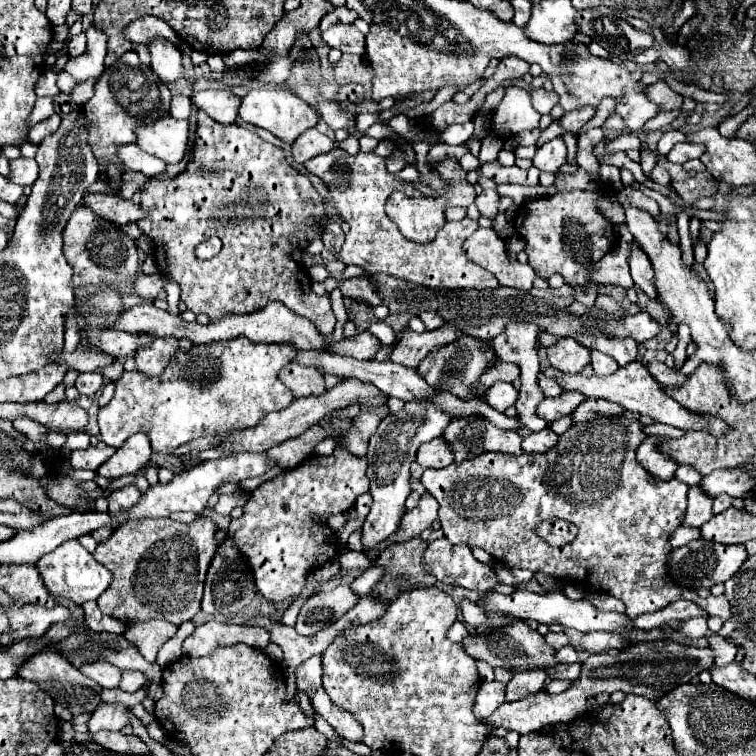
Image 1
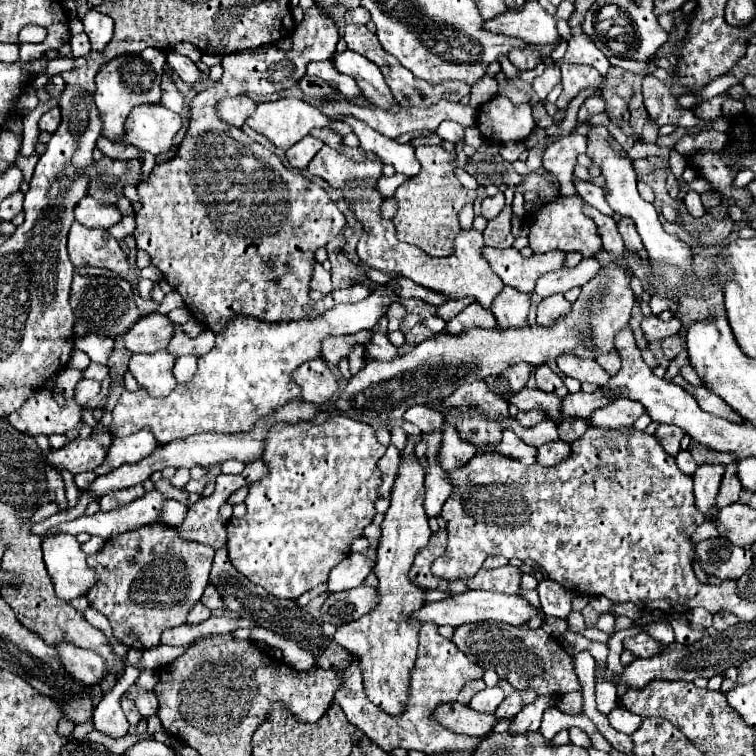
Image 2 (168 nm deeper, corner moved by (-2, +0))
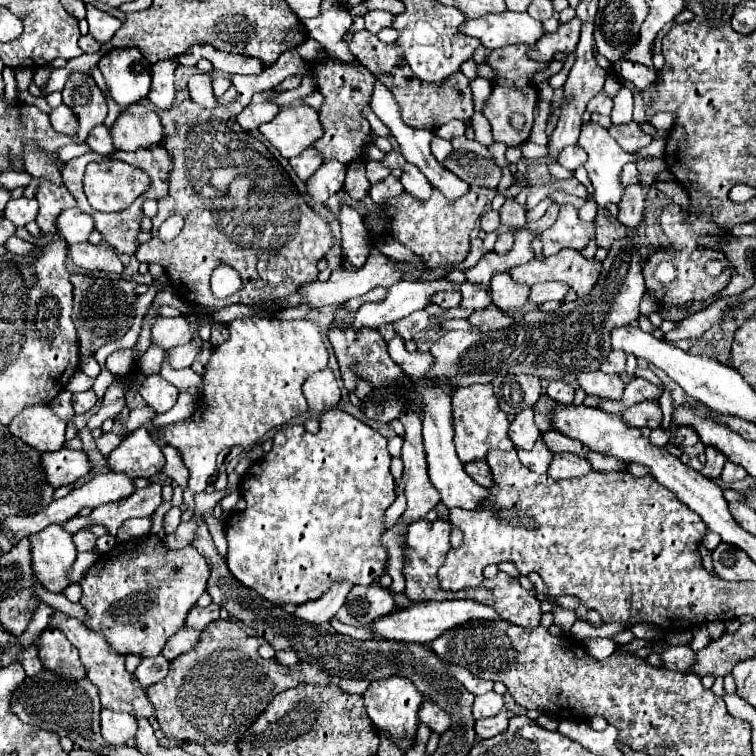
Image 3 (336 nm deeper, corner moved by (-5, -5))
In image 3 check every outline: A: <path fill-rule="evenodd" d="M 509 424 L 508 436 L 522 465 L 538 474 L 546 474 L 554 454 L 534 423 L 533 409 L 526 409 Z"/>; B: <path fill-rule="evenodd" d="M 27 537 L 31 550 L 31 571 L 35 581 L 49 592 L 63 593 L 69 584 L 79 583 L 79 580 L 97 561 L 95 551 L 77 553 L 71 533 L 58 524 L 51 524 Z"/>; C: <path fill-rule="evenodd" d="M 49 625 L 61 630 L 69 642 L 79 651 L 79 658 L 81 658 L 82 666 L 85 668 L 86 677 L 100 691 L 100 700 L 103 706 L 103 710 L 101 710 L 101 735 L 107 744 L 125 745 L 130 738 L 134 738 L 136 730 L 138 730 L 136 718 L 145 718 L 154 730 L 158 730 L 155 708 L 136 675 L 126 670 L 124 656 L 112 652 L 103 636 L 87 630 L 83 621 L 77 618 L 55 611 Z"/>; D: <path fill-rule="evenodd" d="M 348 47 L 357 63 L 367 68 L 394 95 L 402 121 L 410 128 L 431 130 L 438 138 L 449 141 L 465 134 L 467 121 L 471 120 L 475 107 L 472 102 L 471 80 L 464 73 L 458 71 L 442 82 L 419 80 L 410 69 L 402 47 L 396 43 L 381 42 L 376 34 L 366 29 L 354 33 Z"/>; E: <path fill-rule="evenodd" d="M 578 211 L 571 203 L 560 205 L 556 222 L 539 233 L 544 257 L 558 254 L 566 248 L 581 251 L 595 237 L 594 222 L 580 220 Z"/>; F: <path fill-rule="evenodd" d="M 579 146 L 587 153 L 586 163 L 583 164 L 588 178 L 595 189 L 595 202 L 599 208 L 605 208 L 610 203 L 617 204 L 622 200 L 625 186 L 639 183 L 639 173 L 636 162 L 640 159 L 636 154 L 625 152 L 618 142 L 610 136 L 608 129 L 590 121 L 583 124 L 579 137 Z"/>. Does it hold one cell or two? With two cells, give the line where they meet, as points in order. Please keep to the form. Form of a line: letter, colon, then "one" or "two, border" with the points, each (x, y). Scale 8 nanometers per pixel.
A: two, border (540, 436), (530, 450), (517, 449)
B: two, border (77, 553), (66, 574), (69, 583)
C: two, border (103, 708), (108, 707), (136, 717)
D: two, border (466, 123), (462, 119), (453, 118), (440, 125), (435, 131)
E: one
F: two, border (635, 163), (628, 162), (621, 169), (619, 181), (624, 186)

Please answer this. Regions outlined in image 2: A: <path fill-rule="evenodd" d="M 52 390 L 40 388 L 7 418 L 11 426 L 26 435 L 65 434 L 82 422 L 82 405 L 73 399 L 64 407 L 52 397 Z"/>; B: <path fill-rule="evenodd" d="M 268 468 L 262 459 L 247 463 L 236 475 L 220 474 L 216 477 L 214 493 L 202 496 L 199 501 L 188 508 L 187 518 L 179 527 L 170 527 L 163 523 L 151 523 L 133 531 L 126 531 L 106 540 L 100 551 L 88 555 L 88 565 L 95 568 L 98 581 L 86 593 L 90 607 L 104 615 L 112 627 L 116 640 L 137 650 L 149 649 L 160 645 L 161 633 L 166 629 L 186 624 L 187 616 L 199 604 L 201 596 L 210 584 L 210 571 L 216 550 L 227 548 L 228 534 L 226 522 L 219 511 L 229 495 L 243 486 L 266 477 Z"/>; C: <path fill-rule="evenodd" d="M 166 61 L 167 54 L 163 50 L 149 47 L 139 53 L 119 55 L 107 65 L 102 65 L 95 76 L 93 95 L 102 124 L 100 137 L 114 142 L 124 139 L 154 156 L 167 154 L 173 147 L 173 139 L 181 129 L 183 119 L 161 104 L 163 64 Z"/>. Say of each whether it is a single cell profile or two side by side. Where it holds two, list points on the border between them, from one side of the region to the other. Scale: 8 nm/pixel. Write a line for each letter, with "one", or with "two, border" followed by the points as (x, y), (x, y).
A: one
B: two, border (177, 528), (177, 532), (184, 539), (197, 540), (215, 550)
C: two, border (160, 104), (137, 105), (126, 116), (124, 121), (124, 138)

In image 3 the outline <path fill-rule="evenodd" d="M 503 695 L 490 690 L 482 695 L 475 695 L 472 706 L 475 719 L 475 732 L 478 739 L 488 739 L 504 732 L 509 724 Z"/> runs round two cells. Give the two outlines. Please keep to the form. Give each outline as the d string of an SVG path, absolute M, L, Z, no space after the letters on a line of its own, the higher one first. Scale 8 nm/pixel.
M494 689L482 695L475 695L472 706L473 718L477 721L497 716L497 714L502 713L502 710L505 709L504 704L503 695L497 694Z
M503 709L502 713L497 716L491 716L491 718L483 718L483 720L475 721L475 732L478 739L488 739L500 732L504 732L509 724L509 718L507 709Z

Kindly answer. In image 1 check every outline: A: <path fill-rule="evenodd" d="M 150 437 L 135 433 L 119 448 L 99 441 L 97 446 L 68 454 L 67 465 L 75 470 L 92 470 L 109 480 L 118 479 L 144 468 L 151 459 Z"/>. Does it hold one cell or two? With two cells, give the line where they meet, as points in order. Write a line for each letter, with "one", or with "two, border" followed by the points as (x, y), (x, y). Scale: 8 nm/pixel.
A: two, border (116, 448), (114, 453), (96, 472)

